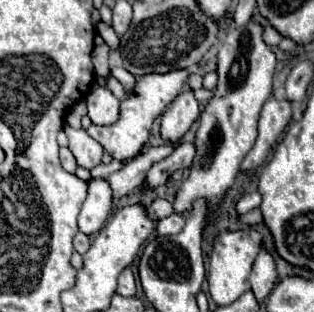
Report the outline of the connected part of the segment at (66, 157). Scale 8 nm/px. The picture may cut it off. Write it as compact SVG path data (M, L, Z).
M63 147L63 149L59 151L59 159L61 159L61 167L63 167L67 173L75 173L75 169L77 169L75 157L73 157L73 153L71 153L67 147Z

